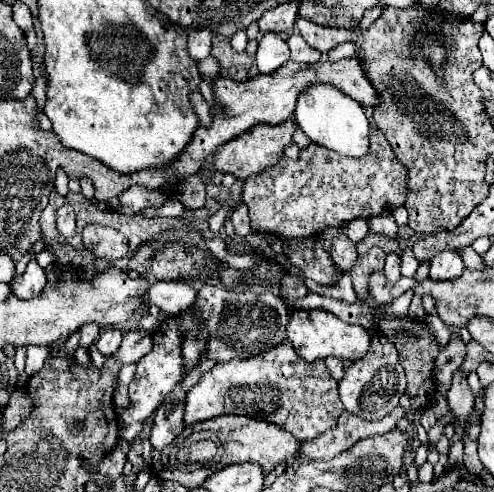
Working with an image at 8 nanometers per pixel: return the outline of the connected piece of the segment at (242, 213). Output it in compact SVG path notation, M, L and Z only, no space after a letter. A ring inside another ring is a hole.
M240 203L238 207L234 207L232 211L232 225L234 225L234 231L238 237L248 237L252 233L256 233L252 227L250 227L250 219L248 219L248 207L244 203Z

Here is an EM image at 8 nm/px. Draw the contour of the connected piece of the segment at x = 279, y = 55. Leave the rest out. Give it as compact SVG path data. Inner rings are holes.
M264 33L260 37L258 51L256 51L256 65L258 65L260 73L274 73L288 59L290 59L290 51L288 51L288 43L282 35Z

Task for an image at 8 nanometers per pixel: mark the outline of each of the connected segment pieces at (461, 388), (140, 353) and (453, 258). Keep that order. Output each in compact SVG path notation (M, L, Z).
M456 371L456 379L452 379L452 387L448 391L448 405L458 421L464 421L466 425L470 425L470 417L474 411L474 395L462 371Z
M130 329L124 333L122 343L118 347L118 351L112 355L116 361L120 361L122 365L128 363L136 363L140 357L144 357L148 351L152 349L152 335L148 331L140 331L140 329Z
M448 249L430 261L432 279L456 279L464 271L464 259L458 249Z

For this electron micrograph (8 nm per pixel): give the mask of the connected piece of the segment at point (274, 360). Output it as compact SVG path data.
M282 343L264 355L218 363L204 373L186 395L184 425L190 427L224 413L238 413L286 427L294 437L308 441L332 429L342 411L344 405L338 397L338 383L330 379L324 361L316 359L306 363L296 355L292 343Z

